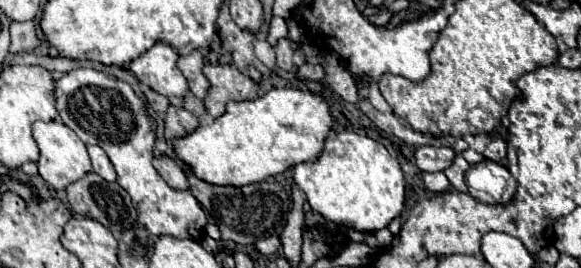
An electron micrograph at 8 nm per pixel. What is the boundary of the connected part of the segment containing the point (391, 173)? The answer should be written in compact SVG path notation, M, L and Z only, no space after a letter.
M336 133L326 139L326 147L316 161L298 163L294 181L306 193L314 211L340 227L354 227L374 233L388 227L404 207L404 175L398 161L380 141L358 133Z

